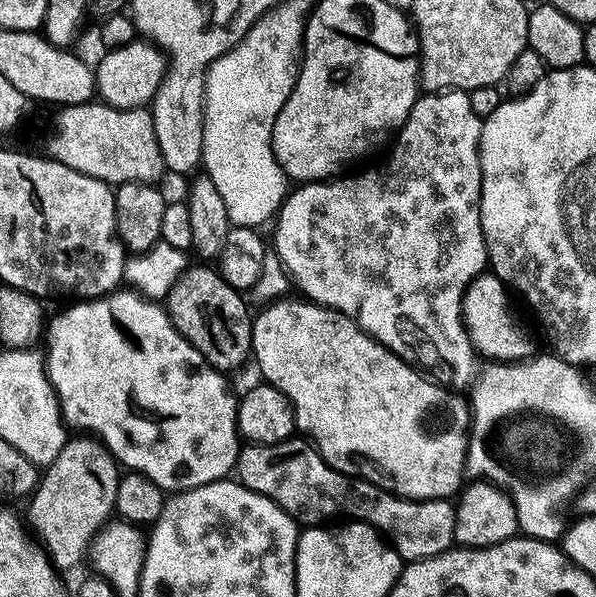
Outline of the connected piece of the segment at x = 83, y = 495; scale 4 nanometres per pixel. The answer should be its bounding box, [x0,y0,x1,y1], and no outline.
[28,437,123,572]

